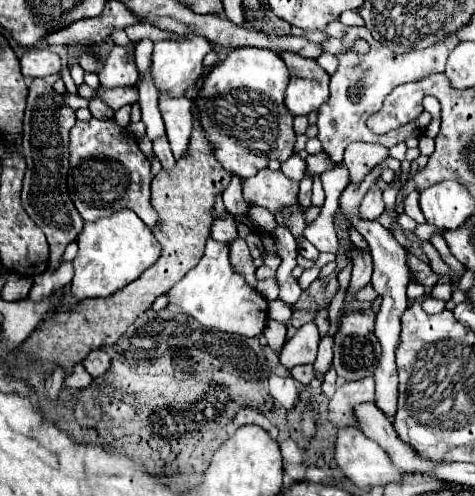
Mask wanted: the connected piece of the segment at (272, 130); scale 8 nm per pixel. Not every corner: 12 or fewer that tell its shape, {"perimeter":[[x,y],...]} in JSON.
{"perimeter":[[232,48],[196,116],[240,180],[294,152],[284,60]]}

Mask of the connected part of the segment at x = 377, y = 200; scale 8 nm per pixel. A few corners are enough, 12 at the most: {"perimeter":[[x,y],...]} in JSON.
{"perimeter":[[372,186],[364,196],[358,216],[378,220],[384,212],[382,190]]}

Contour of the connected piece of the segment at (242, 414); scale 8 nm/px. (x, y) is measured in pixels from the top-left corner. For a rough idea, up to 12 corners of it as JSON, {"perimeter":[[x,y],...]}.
{"perimeter":[[242,408],[234,416],[234,426],[256,424],[272,438],[278,436],[266,416],[252,408]]}

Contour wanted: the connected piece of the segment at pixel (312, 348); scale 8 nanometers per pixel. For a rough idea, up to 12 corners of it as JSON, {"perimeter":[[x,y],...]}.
{"perimeter":[[304,324],[282,348],[286,368],[314,364],[320,332]]}

